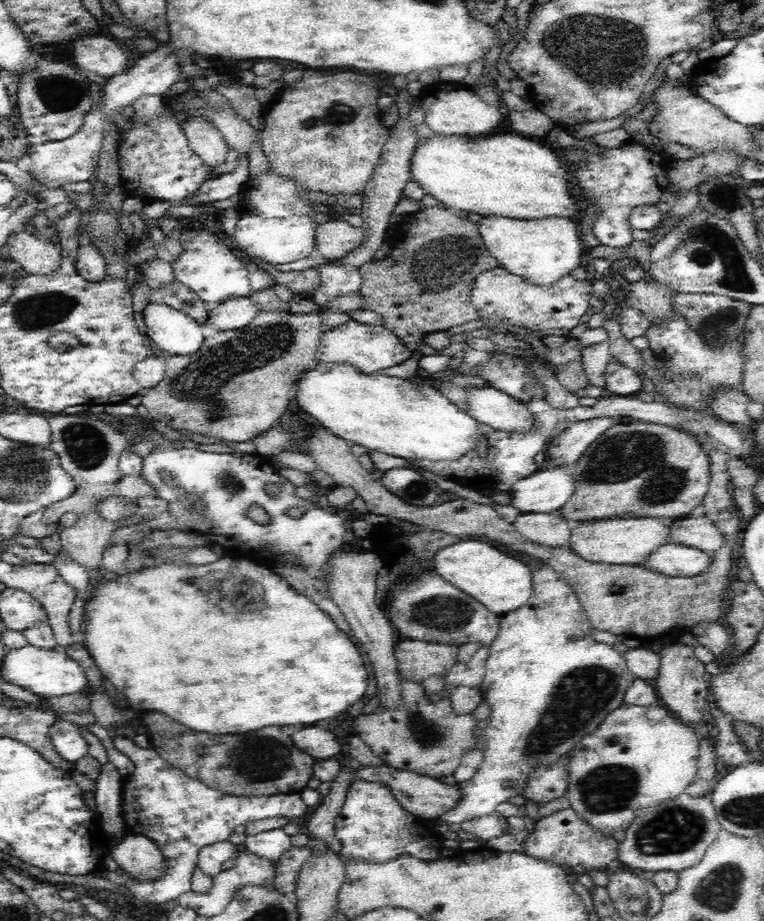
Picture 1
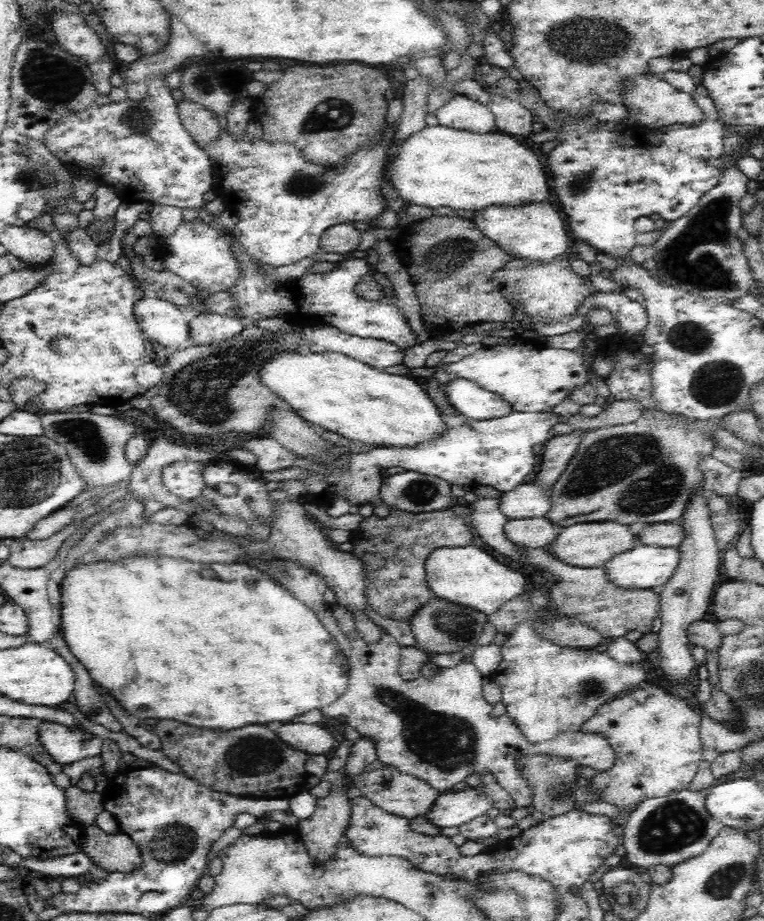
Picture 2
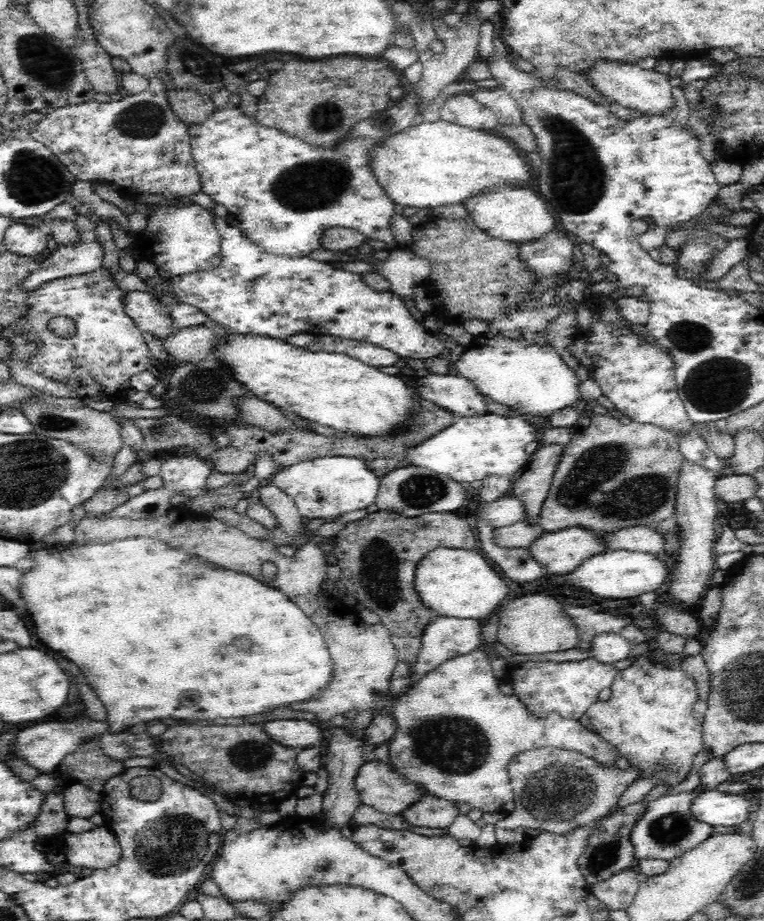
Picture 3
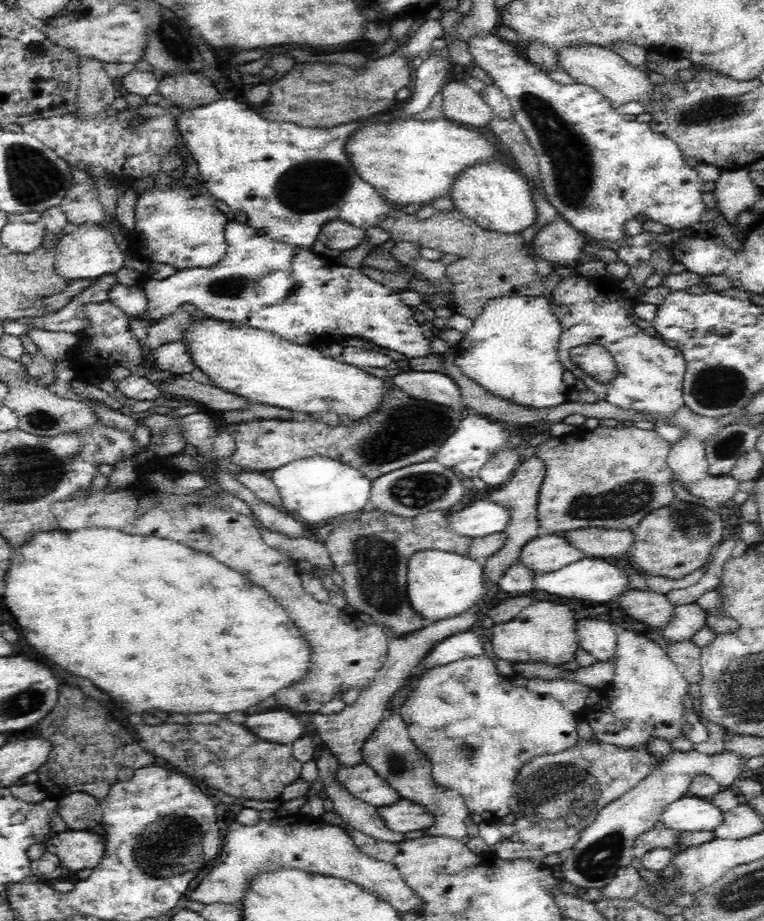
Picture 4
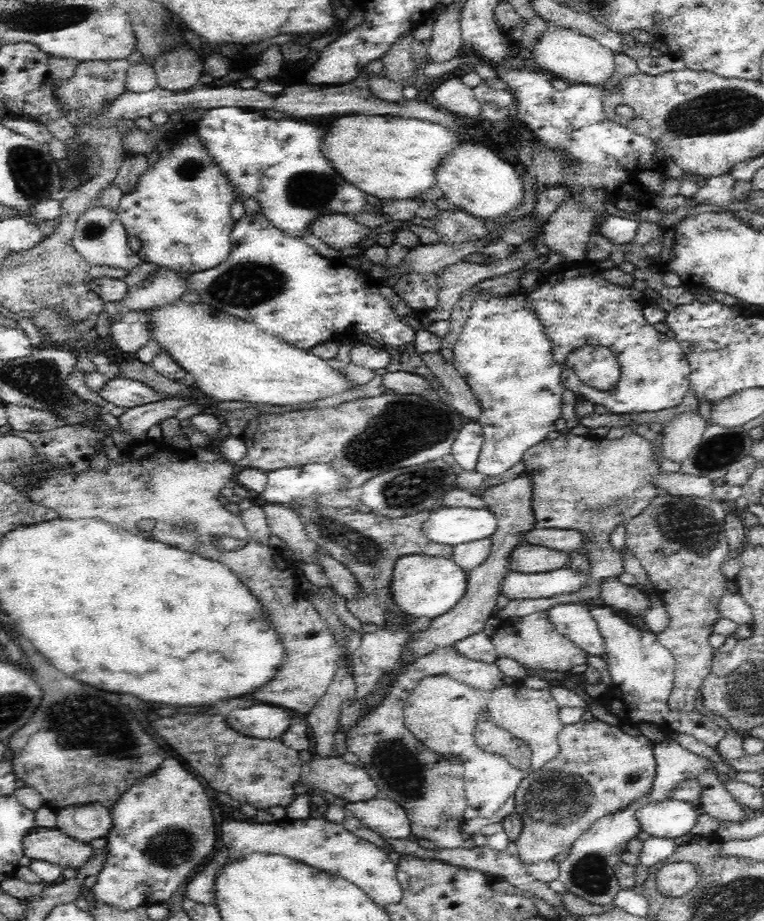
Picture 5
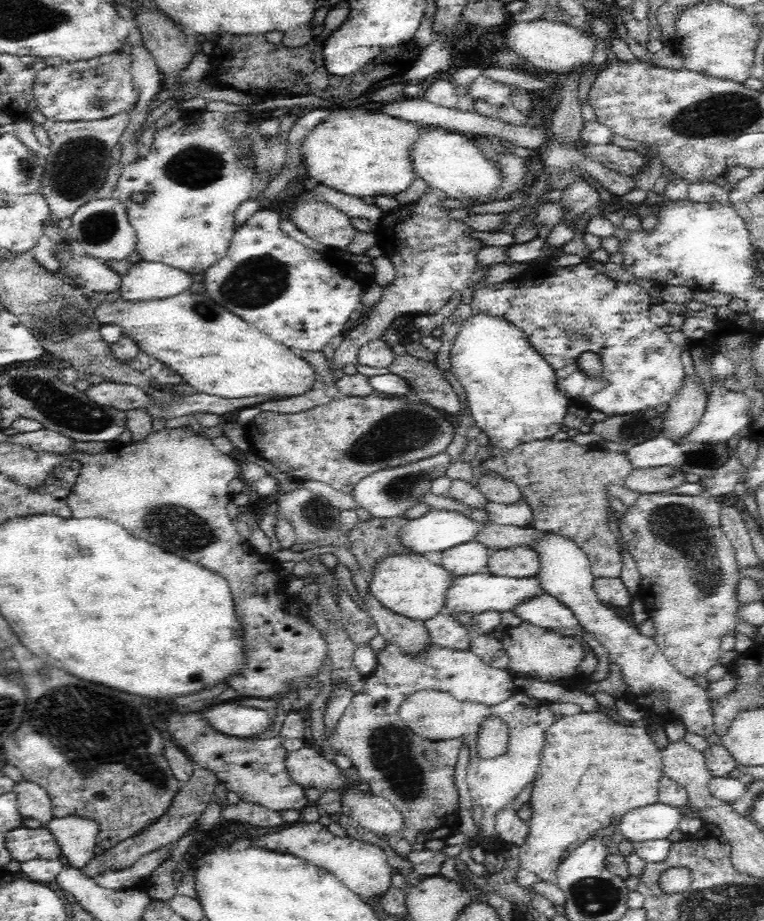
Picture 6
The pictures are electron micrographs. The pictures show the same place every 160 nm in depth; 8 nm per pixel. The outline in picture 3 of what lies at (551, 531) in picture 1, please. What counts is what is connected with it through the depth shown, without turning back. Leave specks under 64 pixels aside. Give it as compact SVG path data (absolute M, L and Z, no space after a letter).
M522 521L505 528L494 529L492 542L500 548L526 550L530 543L536 537L542 536L543 533L544 530L540 525L528 525Z

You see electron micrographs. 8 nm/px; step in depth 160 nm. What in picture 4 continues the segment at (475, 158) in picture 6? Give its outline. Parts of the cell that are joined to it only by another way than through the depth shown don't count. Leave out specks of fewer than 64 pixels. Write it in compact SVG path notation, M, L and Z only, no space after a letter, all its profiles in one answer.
M498 159L466 165L457 172L448 195L452 198L456 210L475 220L482 228L504 233L520 233L536 220L536 207L525 177Z

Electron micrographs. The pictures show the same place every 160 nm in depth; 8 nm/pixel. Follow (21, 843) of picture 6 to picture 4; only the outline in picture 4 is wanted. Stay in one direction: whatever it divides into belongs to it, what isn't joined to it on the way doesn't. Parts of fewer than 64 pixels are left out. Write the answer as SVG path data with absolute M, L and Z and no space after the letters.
M67 829L46 837L44 850L59 858L62 866L75 872L84 868L94 868L102 858L105 846L103 835L92 831L76 832Z

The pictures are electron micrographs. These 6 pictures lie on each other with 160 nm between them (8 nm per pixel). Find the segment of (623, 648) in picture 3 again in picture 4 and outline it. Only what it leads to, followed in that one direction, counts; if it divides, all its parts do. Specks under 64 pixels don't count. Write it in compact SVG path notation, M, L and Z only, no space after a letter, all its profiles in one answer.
M578 618L574 625L579 648L599 661L612 661L616 635L612 625L600 618Z

